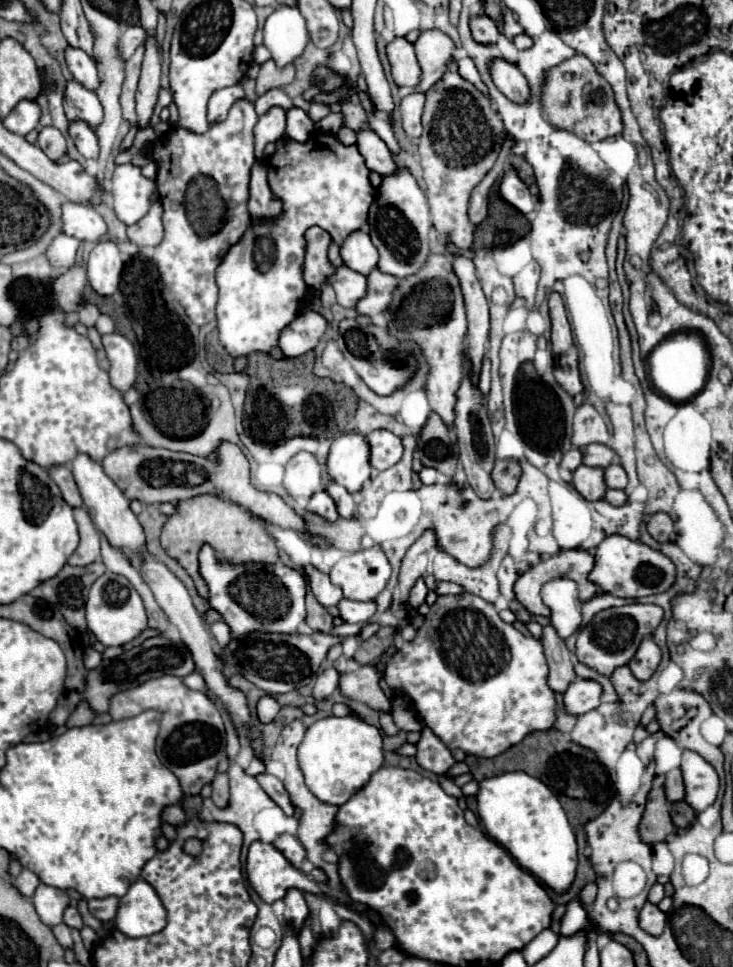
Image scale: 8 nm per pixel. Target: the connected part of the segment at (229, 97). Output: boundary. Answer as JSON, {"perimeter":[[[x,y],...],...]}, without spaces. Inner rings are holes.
{"perimeter":[[[241,82],[229,88],[221,88],[217,90],[211,98],[209,98],[209,108],[207,108],[207,120],[209,124],[221,122],[227,116],[227,110],[233,106],[233,102],[237,102],[239,98],[243,98],[243,86]]]}

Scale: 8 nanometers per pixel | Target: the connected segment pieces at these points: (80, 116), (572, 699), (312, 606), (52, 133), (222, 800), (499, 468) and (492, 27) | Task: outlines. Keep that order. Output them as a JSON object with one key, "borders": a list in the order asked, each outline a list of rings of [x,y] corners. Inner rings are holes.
{"borders":[[[[75,80],[67,84],[65,92],[65,114],[69,120],[85,122],[89,128],[97,128],[103,122],[103,106],[95,92],[89,92]]],[[[579,678],[563,694],[565,710],[571,714],[585,714],[601,704],[601,700],[599,700],[601,694],[603,694],[603,688],[597,680]]],[[[307,592],[307,624],[319,632],[333,630],[333,616],[327,612],[327,608],[323,604],[317,602],[313,592]]],[[[45,126],[39,130],[39,138],[37,138],[37,146],[51,158],[51,160],[59,160],[65,150],[67,150],[67,140],[65,136],[55,128],[55,126]]],[[[217,774],[213,778],[211,786],[213,786],[211,800],[215,802],[217,808],[225,808],[227,800],[229,800],[229,778],[227,778],[227,774]]],[[[497,460],[493,468],[493,482],[503,494],[513,494],[521,478],[521,466],[517,460]]],[[[477,16],[471,20],[471,32],[473,32],[473,40],[479,44],[495,44],[499,38],[499,28],[497,24],[489,18],[489,16]]]]}

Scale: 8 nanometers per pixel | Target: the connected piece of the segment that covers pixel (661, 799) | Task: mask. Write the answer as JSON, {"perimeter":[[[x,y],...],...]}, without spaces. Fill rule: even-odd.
{"perimeter":[[[657,786],[647,796],[647,806],[641,818],[641,840],[655,844],[657,840],[665,840],[671,832],[675,832],[675,826],[665,798],[665,786]]]}

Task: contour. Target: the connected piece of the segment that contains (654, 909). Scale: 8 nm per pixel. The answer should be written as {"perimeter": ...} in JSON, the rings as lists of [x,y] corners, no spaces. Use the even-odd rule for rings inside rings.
{"perimeter":[[[647,902],[641,910],[641,916],[639,916],[639,924],[645,932],[653,934],[653,936],[661,936],[663,934],[663,928],[665,928],[665,922],[667,922],[667,914],[663,910],[659,910],[657,904],[651,904]]]}

